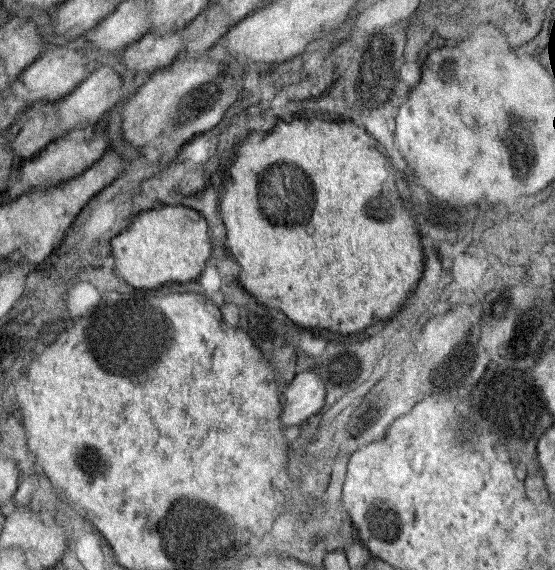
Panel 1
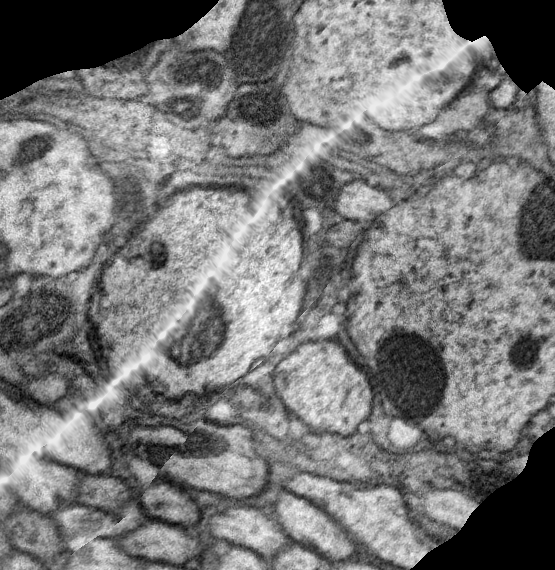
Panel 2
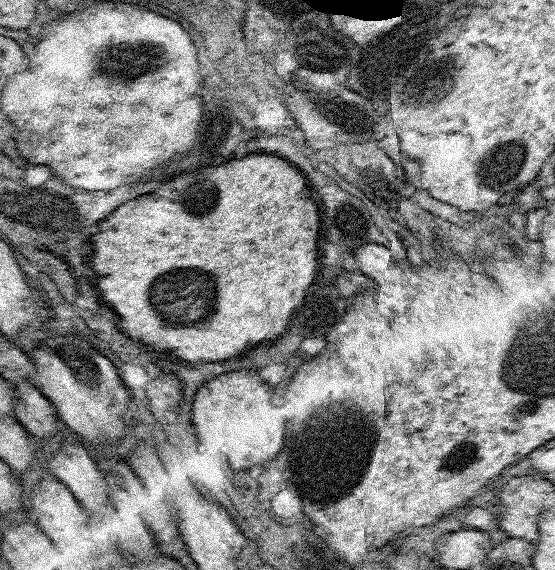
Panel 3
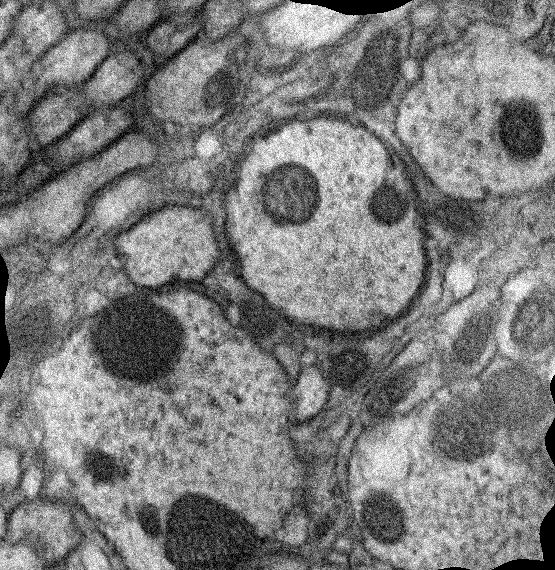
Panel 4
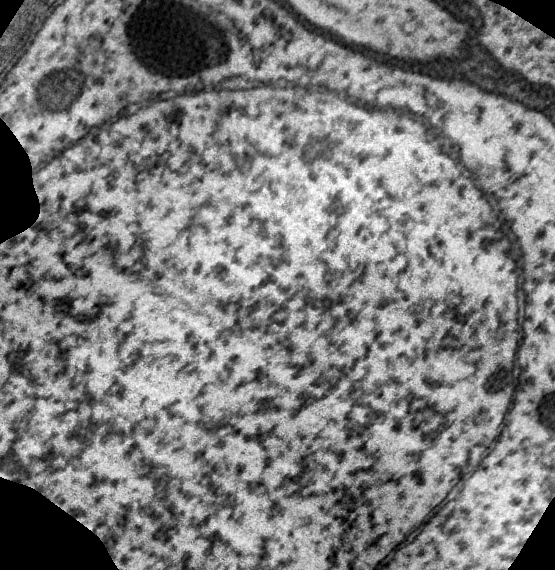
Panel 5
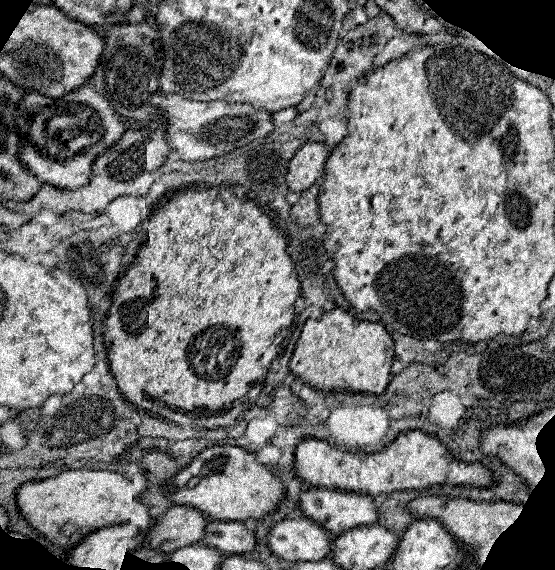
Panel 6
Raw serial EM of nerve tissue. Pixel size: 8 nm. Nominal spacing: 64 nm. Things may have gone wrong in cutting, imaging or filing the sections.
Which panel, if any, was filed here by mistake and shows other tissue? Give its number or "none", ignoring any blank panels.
5

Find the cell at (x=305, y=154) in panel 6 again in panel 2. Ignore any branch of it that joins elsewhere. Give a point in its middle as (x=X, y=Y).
(x=357, y=200)

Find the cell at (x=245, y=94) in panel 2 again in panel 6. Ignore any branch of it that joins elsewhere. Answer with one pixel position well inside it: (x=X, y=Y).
(x=136, y=165)

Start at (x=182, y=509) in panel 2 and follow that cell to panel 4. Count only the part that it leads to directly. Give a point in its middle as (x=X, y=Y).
(x=169, y=38)

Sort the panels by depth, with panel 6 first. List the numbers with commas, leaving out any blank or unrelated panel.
6, 4, 3, 1, 2

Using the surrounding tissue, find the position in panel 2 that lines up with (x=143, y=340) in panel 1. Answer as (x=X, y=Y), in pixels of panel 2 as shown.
(x=407, y=356)

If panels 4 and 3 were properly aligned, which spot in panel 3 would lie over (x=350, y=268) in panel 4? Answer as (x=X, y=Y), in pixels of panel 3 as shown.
(x=261, y=225)

